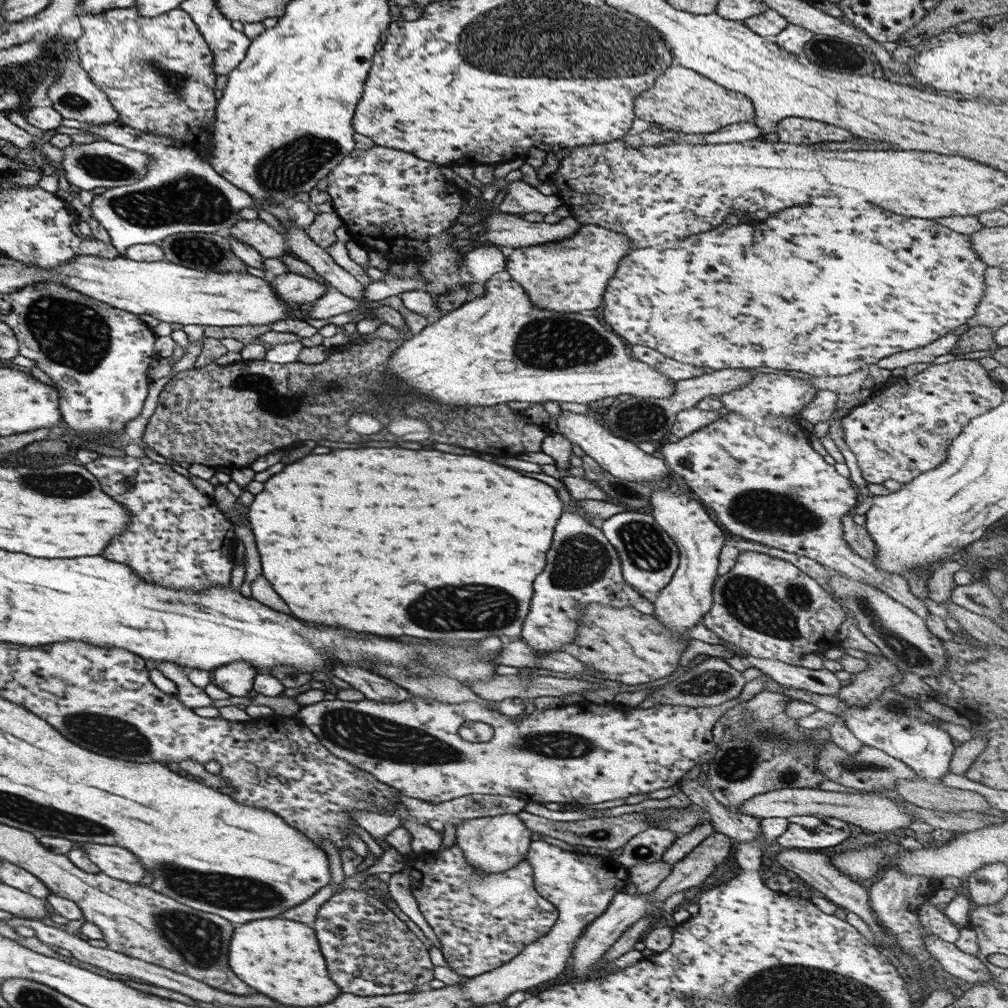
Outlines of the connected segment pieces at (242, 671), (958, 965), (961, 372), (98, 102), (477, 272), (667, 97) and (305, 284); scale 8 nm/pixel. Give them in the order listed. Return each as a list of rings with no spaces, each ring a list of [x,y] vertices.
[[[229,662],[210,674],[210,682],[230,696],[242,696],[251,699],[252,680],[257,674],[256,668],[245,662]]]
[[[929,932],[926,934],[928,936],[924,939],[925,951],[931,953],[931,957],[945,972],[972,984],[987,984],[995,981],[989,975],[987,967],[976,956],[963,953],[953,943],[944,942]]]
[[[978,359],[931,364],[909,378],[897,376],[878,385],[864,404],[840,420],[843,444],[856,459],[865,482],[882,484],[891,478],[908,483],[945,461],[948,446],[969,420],[1003,401],[1003,386],[988,375]]]
[[[66,60],[61,63],[61,74],[47,88],[47,98],[51,100],[51,108],[54,108],[63,116],[63,119],[77,120],[85,124],[109,124],[117,120],[117,111],[109,104],[107,95],[97,85],[91,82],[87,73],[79,66],[79,62]]]
[[[480,246],[465,252],[459,265],[467,269],[467,273],[477,279],[477,282],[487,281],[495,272],[501,272],[505,268],[506,250],[498,246]]]
[[[671,65],[657,76],[653,86],[635,95],[635,118],[658,125],[662,129],[685,134],[709,134],[728,124],[750,120],[754,116],[753,103],[738,92],[726,91],[703,75],[689,68]]]
[[[293,272],[269,277],[269,286],[275,296],[291,306],[305,305],[321,297],[327,291],[328,284],[319,284],[317,280],[305,278]]]

